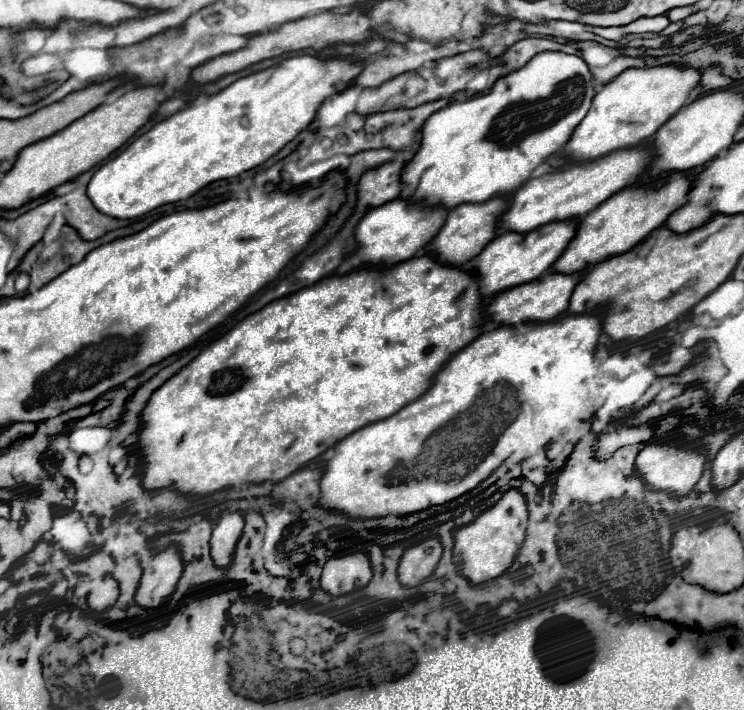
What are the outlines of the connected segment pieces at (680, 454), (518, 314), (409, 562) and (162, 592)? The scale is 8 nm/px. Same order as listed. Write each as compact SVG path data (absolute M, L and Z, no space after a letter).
M668 438L662 442L646 444L636 458L636 470L640 472L642 480L652 490L664 490L664 492L670 492L674 496L684 496L700 480L702 470L704 470L704 462L706 462L704 450L696 450L690 446L678 446L672 438Z
M548 270L544 276L540 276L540 278L532 280L532 282L526 282L526 284L520 284L520 286L514 286L514 288L508 288L508 290L496 294L494 300L488 306L490 318L494 322L500 322L500 324L548 322L548 320L554 320L560 314L568 312L570 296L572 296L576 284L580 282L580 278L582 278L582 272L574 272L574 274L566 276L566 274Z
M426 538L424 542L410 546L400 558L398 566L400 584L416 586L422 580L426 580L434 572L440 556L442 556L442 544L438 538Z
M168 546L158 552L142 570L142 580L136 590L136 602L144 608L158 608L174 592L178 578L182 576L182 556L178 546Z

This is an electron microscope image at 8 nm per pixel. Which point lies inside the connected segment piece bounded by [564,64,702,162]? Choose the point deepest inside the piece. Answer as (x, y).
(633, 106)

